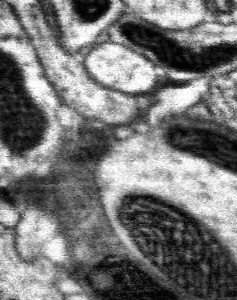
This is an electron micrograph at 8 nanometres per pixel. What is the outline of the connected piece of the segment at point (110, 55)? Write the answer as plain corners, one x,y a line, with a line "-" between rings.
111,41
95,46
81,60
85,66
86,75
89,75
90,79
101,84
102,87
111,88
118,92
126,94
147,93
147,91
155,89
159,83
163,83
162,78
155,72
156,65
153,62
145,56

